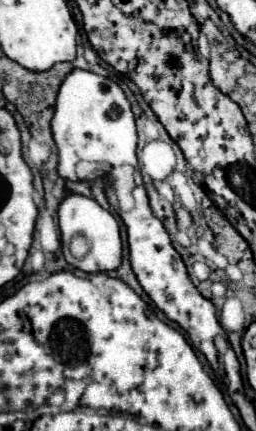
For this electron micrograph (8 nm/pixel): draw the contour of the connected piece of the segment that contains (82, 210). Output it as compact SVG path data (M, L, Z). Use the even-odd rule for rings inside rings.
M69 195L61 201L59 205L59 231L61 231L61 249L69 265L85 271L85 273L101 273L101 271L113 271L121 265L121 253L123 253L123 243L121 243L121 233L119 233L119 223L117 219L103 209L95 199L85 197L85 195ZM73 235L85 235L89 239L89 255L83 259L75 259L69 253L69 241Z

